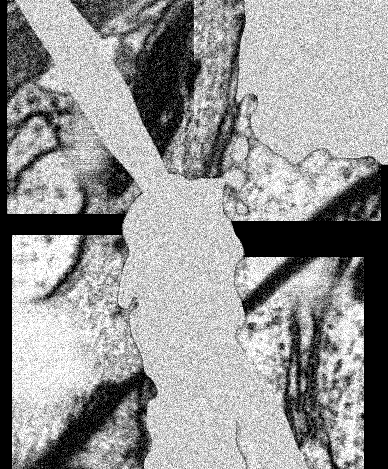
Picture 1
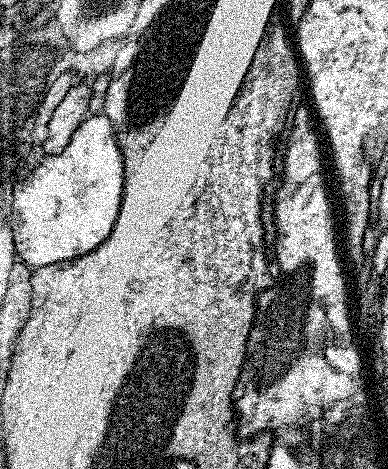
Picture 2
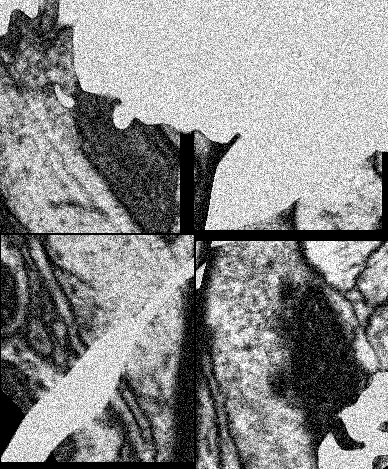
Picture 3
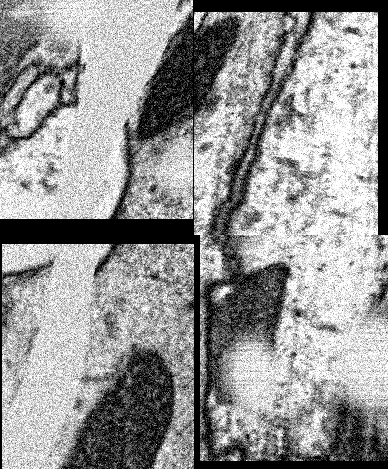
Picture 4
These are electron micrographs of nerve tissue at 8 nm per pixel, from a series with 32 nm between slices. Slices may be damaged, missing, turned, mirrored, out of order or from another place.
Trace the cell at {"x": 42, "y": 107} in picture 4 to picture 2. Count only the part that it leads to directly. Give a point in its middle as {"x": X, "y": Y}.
{"x": 66, "y": 120}

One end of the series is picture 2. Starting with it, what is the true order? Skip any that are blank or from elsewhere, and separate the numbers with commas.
2, 4, 3, 1

